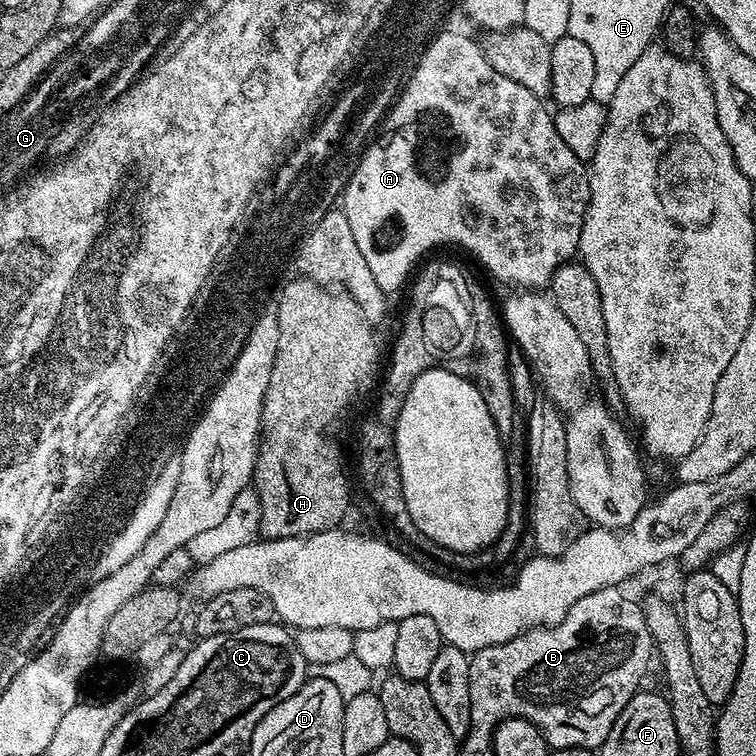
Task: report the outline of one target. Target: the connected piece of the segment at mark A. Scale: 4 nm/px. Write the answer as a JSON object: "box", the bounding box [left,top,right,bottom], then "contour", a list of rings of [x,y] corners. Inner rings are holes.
{"box":[342,30,592,294],"contour":[[[460,30],[441,31],[431,41],[426,58],[420,64],[419,72],[414,77],[407,79],[404,89],[408,96],[400,100],[400,108],[392,112],[392,120],[388,120],[388,128],[392,132],[384,132],[384,140],[368,152],[368,160],[360,164],[360,172],[356,172],[352,179],[352,185],[345,188],[342,193],[342,211],[346,214],[346,222],[350,222],[350,231],[354,234],[354,242],[358,244],[358,250],[362,250],[362,258],[366,258],[366,266],[370,266],[370,274],[374,274],[374,282],[380,284],[380,288],[386,294],[393,294],[400,288],[396,280],[404,280],[411,270],[412,264],[421,263],[420,255],[436,248],[439,244],[457,244],[465,248],[470,255],[476,256],[476,260],[496,280],[504,284],[513,284],[516,290],[544,290],[552,283],[552,275],[563,264],[569,263],[579,253],[580,235],[584,219],[588,213],[588,203],[592,195],[588,185],[589,169],[585,161],[579,160],[574,150],[565,148],[562,138],[558,138],[558,130],[554,123],[553,113],[548,113],[545,101],[536,96],[525,86],[520,86],[517,81],[506,78],[500,74],[497,65],[486,55],[485,49],[475,44],[468,36],[463,36]],[[383,220],[396,220],[396,228],[400,231],[400,237],[396,244],[389,248],[379,248],[376,245],[376,235],[379,234],[380,224]]]}

